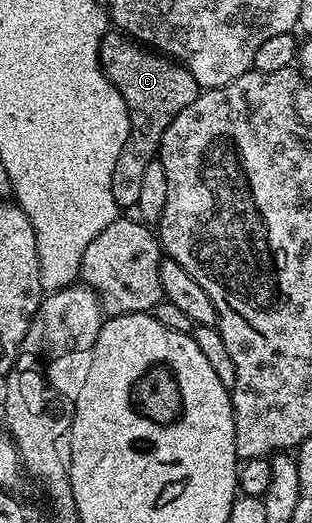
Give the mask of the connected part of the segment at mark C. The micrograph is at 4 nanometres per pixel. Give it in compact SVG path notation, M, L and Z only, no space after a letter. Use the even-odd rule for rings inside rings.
M108 30L99 46L99 64L111 84L121 93L131 128L115 166L115 200L120 209L136 206L145 169L157 159L165 129L200 93L200 85L189 69L174 59L120 33Z

